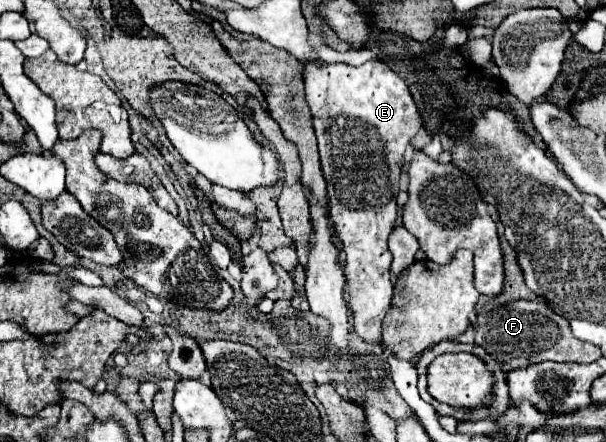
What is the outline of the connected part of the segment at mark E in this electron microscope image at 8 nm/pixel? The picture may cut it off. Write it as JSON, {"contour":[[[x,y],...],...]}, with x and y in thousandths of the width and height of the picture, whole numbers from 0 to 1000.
{"contour":[[[612,136],[599,149],[576,145],[503,145],[503,208],[517,262],[517,290],[526,321],[530,380],[540,412],[540,475],[546,511],[566,552],[569,570],[569,665],[583,701],[586,751],[602,774],[629,774],[629,729],[645,692],[645,570],[639,538],[652,516],[655,493],[655,434],[662,403],[662,357],[675,317],[698,285],[695,258],[665,176],[658,176],[635,140]]]}

